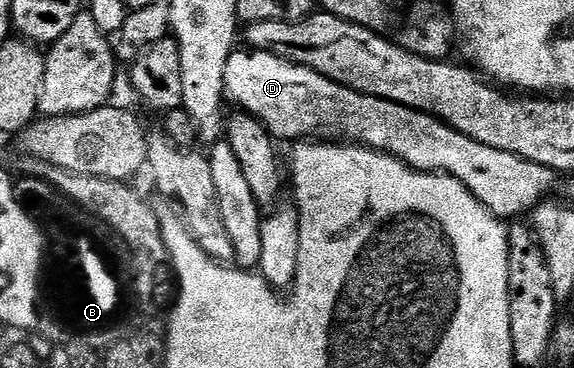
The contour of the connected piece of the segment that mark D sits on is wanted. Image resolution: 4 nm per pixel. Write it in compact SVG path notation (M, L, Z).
M250 48L232 50L225 64L223 93L228 103L236 102L239 105L236 107L242 113L252 114L276 140L300 137L303 140L326 140L331 144L362 144L368 150L378 150L380 154L389 154L399 159L413 170L448 174L450 178L465 184L465 188L469 188L469 192L473 192L473 196L477 196L477 200L481 200L481 204L485 204L485 208L489 208L489 212L493 212L501 220L522 219L519 217L523 213L526 215L534 211L540 202L554 195L551 193L555 190L557 174L548 166L530 162L521 156L513 156L513 152L501 152L501 148L489 148L489 144L481 144L457 132L432 114L384 98L362 94L345 84L329 80L329 76L321 76L321 72L313 72L313 68L298 66L295 62L278 58L269 52Z

